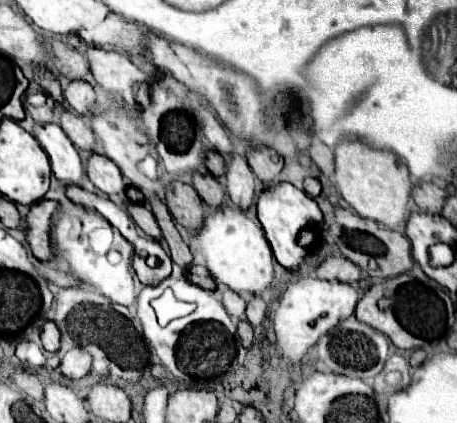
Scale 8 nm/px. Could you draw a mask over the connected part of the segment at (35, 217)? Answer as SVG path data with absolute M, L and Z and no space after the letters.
M43 199L43 201L35 203L25 217L27 243L29 243L29 247L31 245L45 245L41 255L49 255L49 219L55 211L57 211L57 203Z

